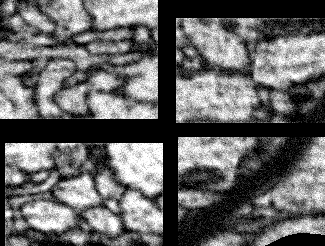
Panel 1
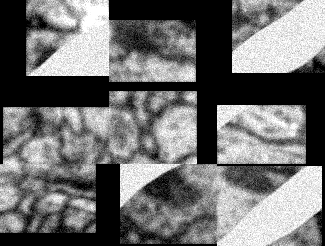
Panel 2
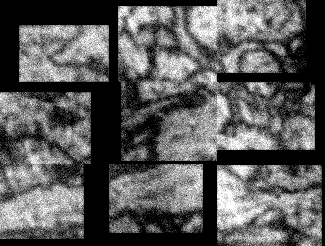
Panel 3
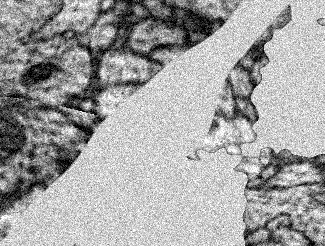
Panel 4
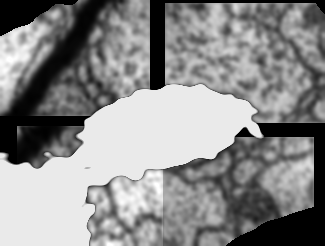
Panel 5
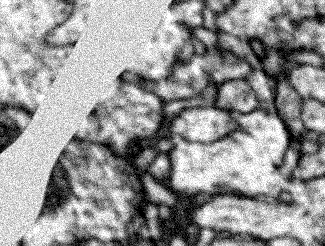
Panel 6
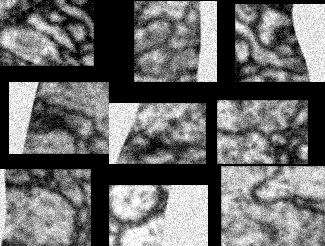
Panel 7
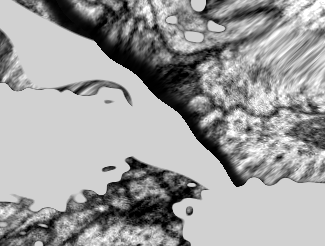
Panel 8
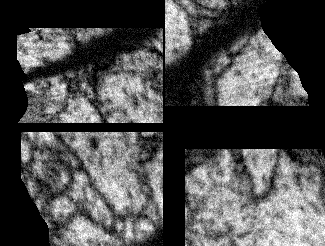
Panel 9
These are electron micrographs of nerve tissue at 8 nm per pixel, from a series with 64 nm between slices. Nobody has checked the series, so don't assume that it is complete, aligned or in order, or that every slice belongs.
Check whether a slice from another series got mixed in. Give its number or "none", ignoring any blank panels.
5

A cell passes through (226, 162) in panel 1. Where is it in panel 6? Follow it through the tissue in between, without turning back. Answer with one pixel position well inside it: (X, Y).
(238, 163)

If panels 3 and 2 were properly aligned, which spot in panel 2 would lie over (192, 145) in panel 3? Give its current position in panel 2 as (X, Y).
(262, 122)

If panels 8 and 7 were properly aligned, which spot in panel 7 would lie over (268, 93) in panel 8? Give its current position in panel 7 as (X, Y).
(228, 241)

